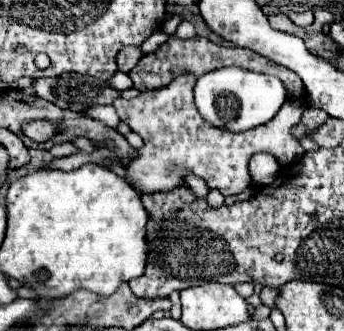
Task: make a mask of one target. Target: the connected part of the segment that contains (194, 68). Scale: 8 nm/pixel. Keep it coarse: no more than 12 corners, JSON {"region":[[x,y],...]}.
{"region":[[171,37],[139,59],[129,77],[139,91],[161,89],[181,73],[201,77],[235,65],[277,75],[305,101],[301,79],[247,49]]}

